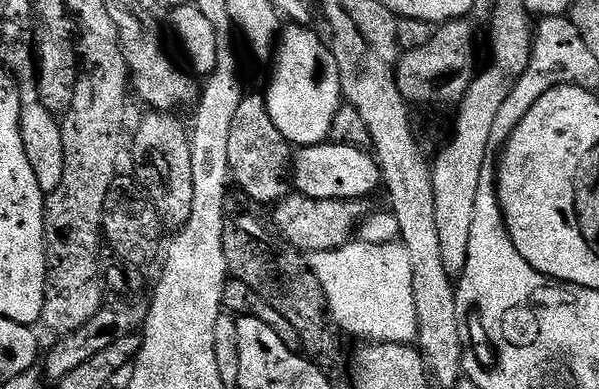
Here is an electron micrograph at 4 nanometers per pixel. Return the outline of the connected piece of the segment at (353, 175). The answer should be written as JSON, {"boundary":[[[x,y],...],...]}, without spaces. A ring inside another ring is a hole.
{"boundary":[[[326,141],[317,143],[314,147],[302,147],[296,152],[291,163],[291,179],[296,190],[312,199],[344,199],[346,201],[364,200],[364,195],[371,194],[376,187],[378,190],[381,183],[381,169],[377,165],[376,158],[368,150],[367,152],[360,151],[357,147],[348,147],[345,143],[333,142]]]}

